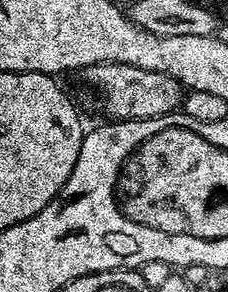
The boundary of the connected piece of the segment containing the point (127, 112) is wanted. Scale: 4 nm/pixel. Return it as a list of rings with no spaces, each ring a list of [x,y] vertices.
[[[99,62],[88,66],[82,72],[98,93],[104,97],[104,110],[112,120],[130,118],[160,118],[163,114],[175,114],[182,106],[182,87],[180,83],[162,72],[146,68],[134,68],[134,64]]]

